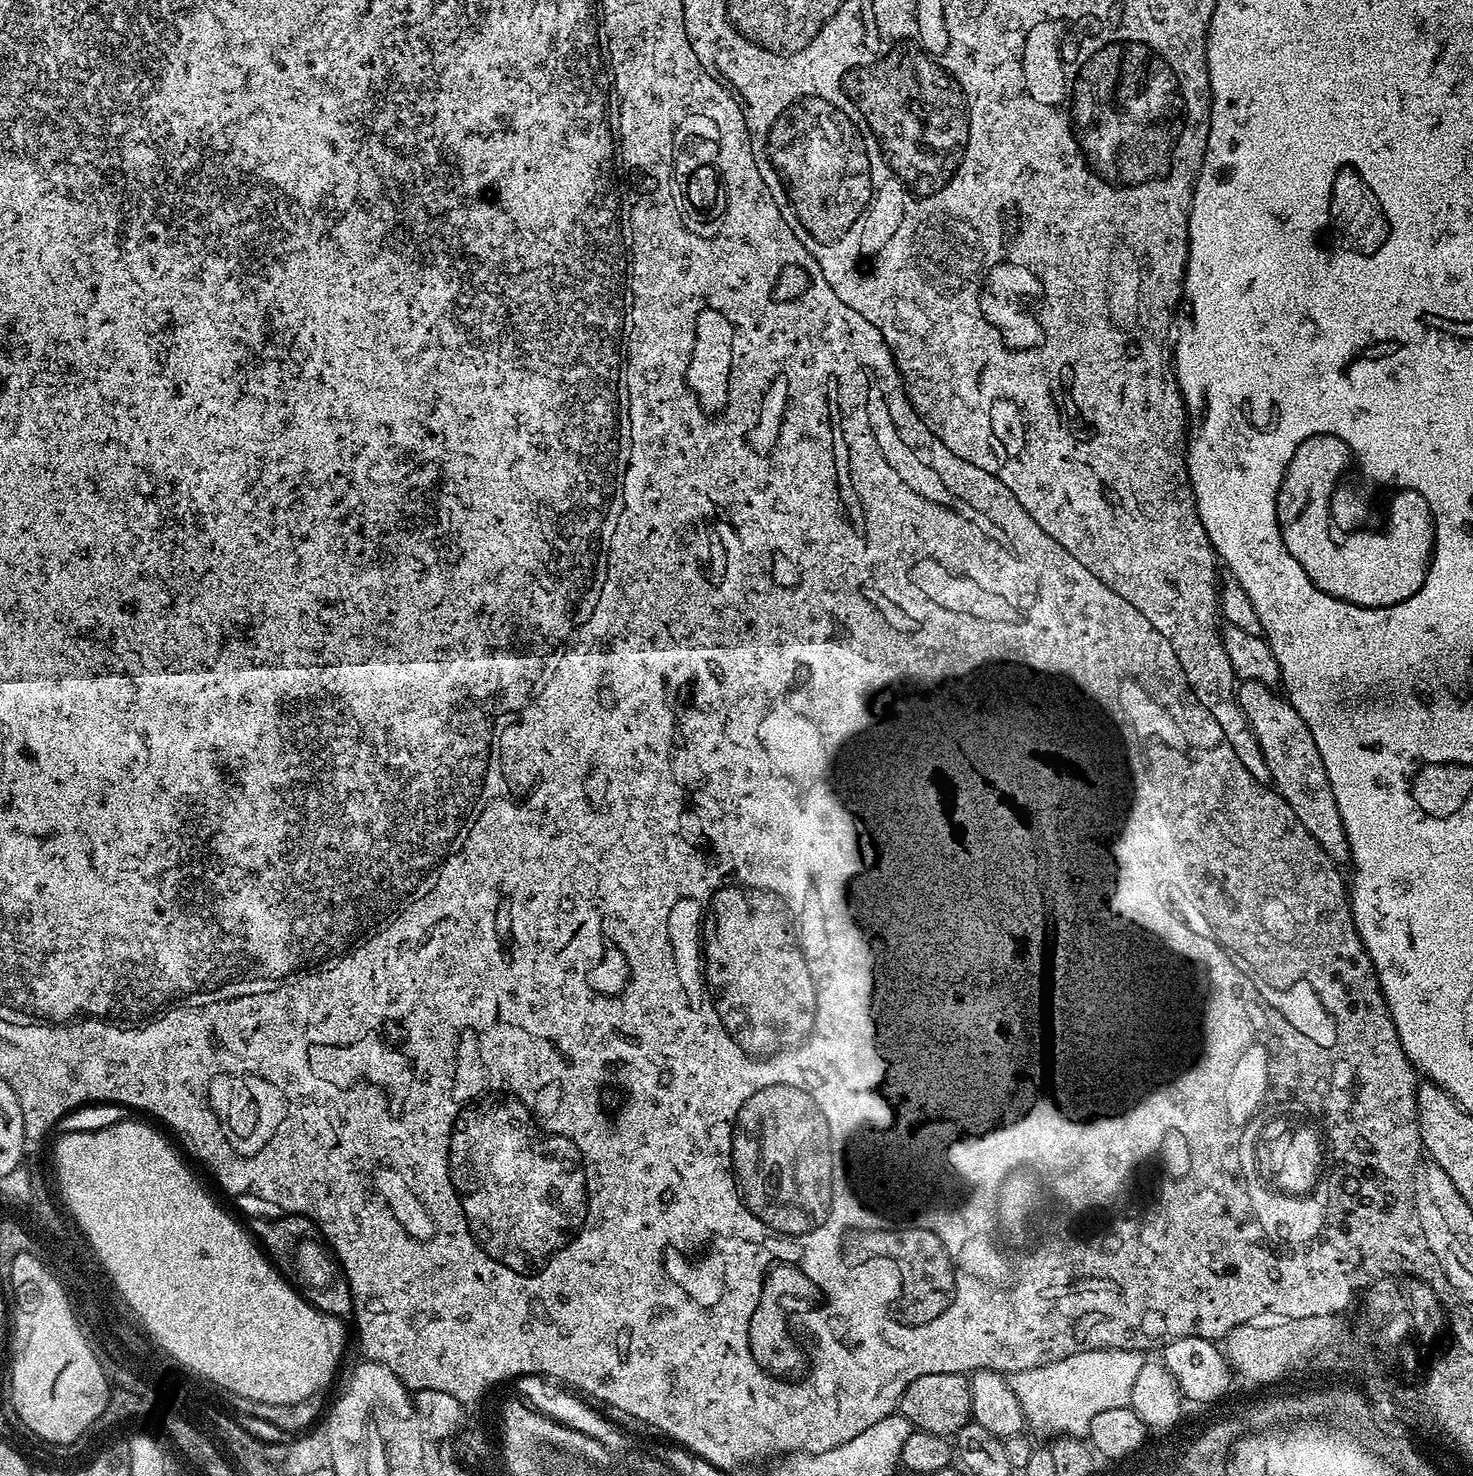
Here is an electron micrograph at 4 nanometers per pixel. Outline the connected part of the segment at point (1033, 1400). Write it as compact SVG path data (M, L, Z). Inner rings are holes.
M1099 1348L1070 1354L1070 1358L1062 1358L1034 1370L1011 1373L1007 1382L1031 1427L1033 1424L1040 1432L1084 1438L1090 1430L1090 1422L1094 1422L1094 1414L1131 1405L1134 1381L1145 1362L1146 1356L1142 1352Z

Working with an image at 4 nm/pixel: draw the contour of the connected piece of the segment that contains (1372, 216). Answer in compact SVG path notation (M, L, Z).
M1348 160L1332 172L1332 188L1328 188L1328 219L1331 227L1336 227L1348 239L1348 253L1361 256L1363 260L1372 260L1372 256L1384 252L1388 240L1392 240L1392 220L1388 220L1384 200L1376 196L1376 188L1368 184L1364 172L1360 172L1356 164L1348 164Z

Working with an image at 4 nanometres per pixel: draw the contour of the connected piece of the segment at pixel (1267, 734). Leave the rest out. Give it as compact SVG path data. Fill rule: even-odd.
M1243 681L1238 688L1238 703L1256 736L1271 783L1290 810L1298 814L1298 822L1306 826L1310 835L1326 842L1346 841L1346 826L1342 826L1338 802L1334 802L1334 790L1330 790L1322 754L1318 754L1318 746L1314 746L1314 734L1310 734L1306 722L1302 722L1302 714L1298 714L1275 687L1262 682Z

